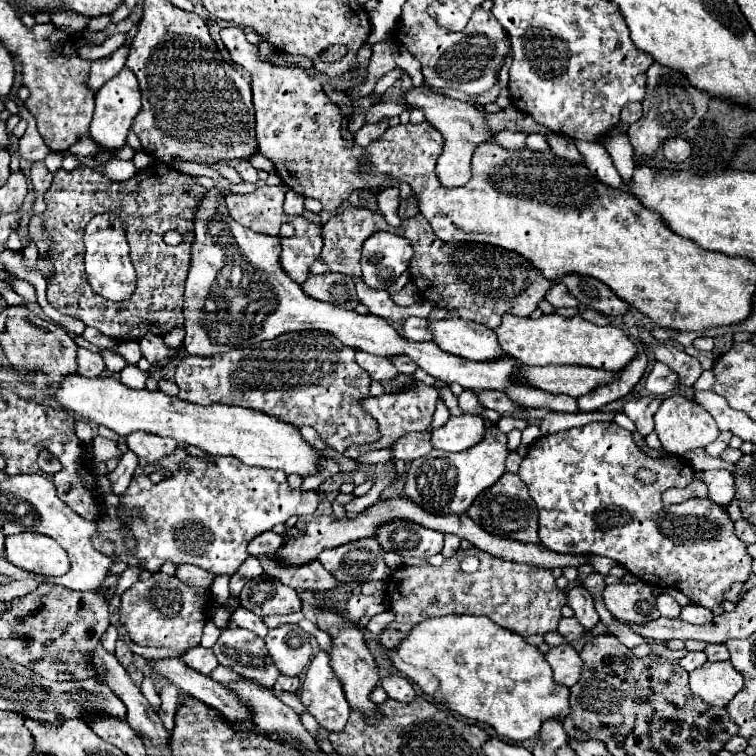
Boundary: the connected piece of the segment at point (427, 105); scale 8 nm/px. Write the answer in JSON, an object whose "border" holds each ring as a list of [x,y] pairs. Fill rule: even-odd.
{"border":[[[418,86],[412,88],[408,92],[402,94],[402,102],[408,102],[410,108],[418,108],[424,112],[426,120],[442,132],[446,146],[444,152],[438,158],[438,166],[436,166],[436,174],[442,186],[448,188],[456,188],[456,186],[464,186],[470,178],[470,158],[472,158],[472,150],[474,146],[482,144],[482,142],[490,142],[492,138],[492,130],[484,124],[484,112],[476,106],[472,106],[470,102],[460,102],[442,94],[434,94],[430,92],[426,86]]]}

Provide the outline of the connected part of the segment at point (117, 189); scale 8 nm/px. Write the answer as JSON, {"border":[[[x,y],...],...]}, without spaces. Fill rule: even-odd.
{"border":[[[150,164],[124,182],[112,182],[88,166],[70,172],[60,168],[54,172],[52,186],[44,194],[46,210],[42,214],[44,238],[50,240],[46,262],[54,266],[48,276],[48,304],[116,340],[140,340],[146,332],[164,336],[172,328],[182,326],[184,278],[188,274],[194,240],[192,218],[196,202],[204,192],[206,190],[196,184],[192,176],[178,172],[168,164]],[[102,212],[122,216],[130,258],[136,268],[136,290],[132,298],[124,302],[112,302],[94,294],[84,274],[84,228]],[[170,230],[182,234],[180,244],[170,246],[164,242],[164,234]]]}

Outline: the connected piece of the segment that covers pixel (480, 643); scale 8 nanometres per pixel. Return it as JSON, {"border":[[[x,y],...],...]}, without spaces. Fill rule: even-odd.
{"border":[[[484,616],[428,618],[414,626],[402,644],[392,650],[390,660],[404,676],[414,680],[424,694],[432,696],[440,704],[446,704],[452,712],[458,712],[464,718],[492,726],[502,738],[508,738],[510,742],[538,738],[546,720],[562,720],[570,714],[570,688],[560,686],[554,680],[552,668],[546,664],[544,654],[536,646],[528,644],[524,636],[512,630],[504,630]]]}

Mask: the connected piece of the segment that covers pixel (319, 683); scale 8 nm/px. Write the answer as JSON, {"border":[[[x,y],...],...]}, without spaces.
{"border":[[[320,650],[306,668],[300,700],[322,728],[330,732],[344,730],[350,716],[350,706],[344,698],[342,684],[330,666],[328,652]]]}

